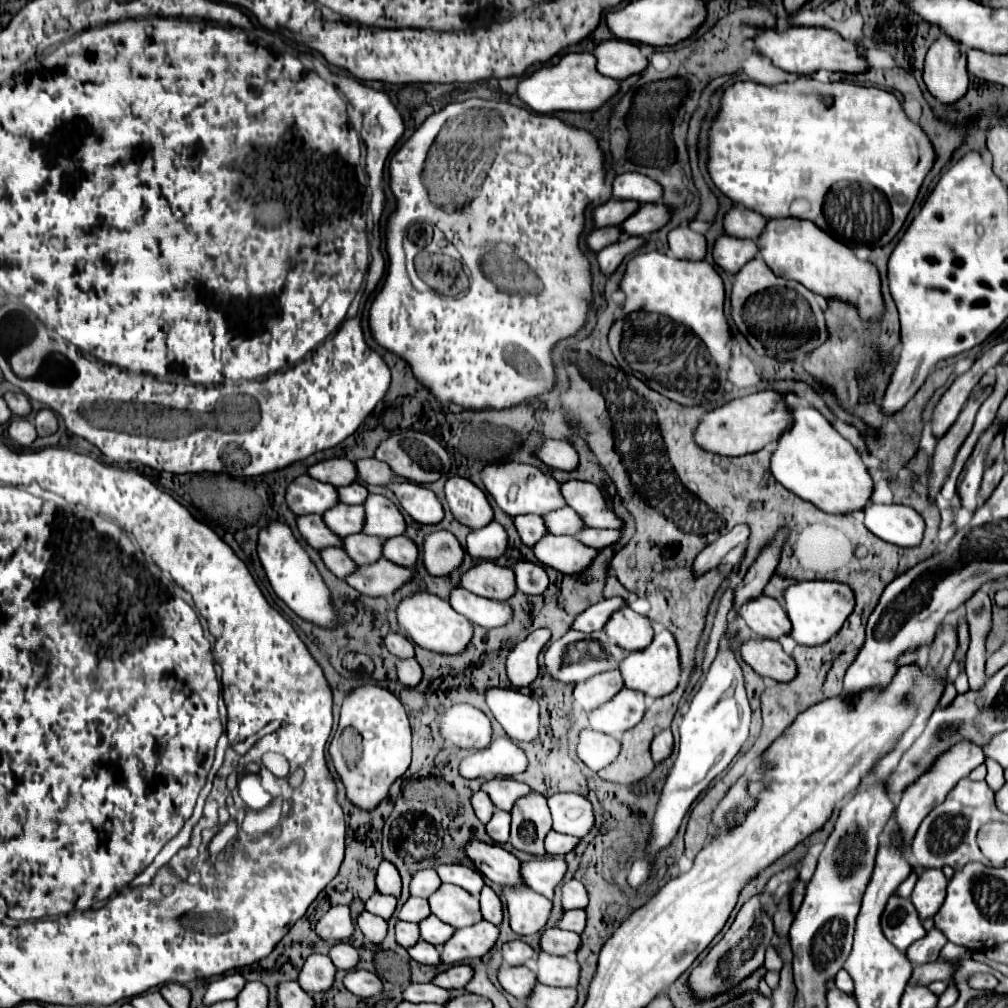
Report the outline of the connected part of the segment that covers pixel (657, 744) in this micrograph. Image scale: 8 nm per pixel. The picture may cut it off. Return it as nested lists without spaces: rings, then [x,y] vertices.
[[[664,729],[664,731],[656,733],[654,739],[652,739],[652,759],[656,763],[664,761],[670,755],[672,745],[674,745],[674,741],[672,741],[672,731],[670,729]]]

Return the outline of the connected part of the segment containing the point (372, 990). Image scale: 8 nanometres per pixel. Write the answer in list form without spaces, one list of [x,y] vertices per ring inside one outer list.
[[[364,969],[348,971],[342,983],[350,993],[354,993],[358,997],[372,997],[382,991],[382,981],[374,973],[364,971]]]

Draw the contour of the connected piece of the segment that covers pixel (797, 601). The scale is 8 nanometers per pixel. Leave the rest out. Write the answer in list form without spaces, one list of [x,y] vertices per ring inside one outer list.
[[[796,581],[784,589],[784,609],[792,623],[786,637],[792,637],[798,645],[820,645],[828,641],[852,613],[854,595],[850,587],[834,581]]]

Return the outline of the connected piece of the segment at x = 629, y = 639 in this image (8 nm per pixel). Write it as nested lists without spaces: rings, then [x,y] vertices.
[[[628,605],[614,611],[608,623],[604,625],[604,633],[622,649],[638,651],[652,641],[652,625],[644,615],[634,613]]]

